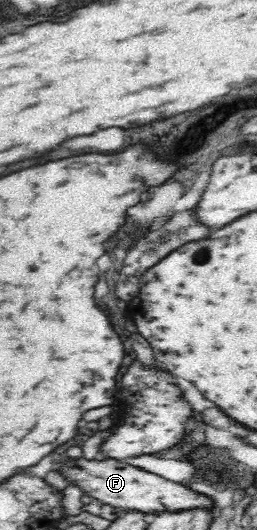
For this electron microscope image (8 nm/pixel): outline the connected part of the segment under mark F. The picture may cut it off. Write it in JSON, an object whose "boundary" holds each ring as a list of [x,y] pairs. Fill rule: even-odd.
{"boundary":[[[98,456],[93,459],[63,457],[59,472],[68,485],[79,487],[85,495],[94,497],[102,503],[113,507],[136,509],[143,513],[159,513],[159,511],[185,511],[195,507],[213,507],[215,503],[210,496],[193,492],[183,484],[169,481],[159,475],[145,472],[132,465],[113,458],[103,459]]]}

